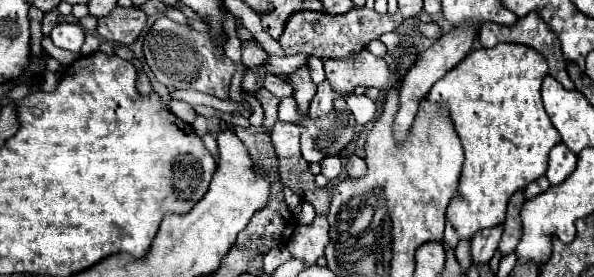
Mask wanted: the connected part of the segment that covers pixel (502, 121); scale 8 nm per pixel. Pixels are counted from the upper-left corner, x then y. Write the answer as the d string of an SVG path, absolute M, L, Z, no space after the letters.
M496 44L494 48L478 48L472 50L454 70L450 70L444 78L440 78L428 98L432 102L446 102L450 110L450 118L464 146L464 166L458 182L458 194L454 202L448 204L448 220L456 228L460 238L470 238L474 232L482 228L492 228L498 222L504 222L506 204L510 196L530 182L544 176L548 166L548 152L560 142L558 130L552 126L540 98L540 86L544 76L548 74L546 58L530 46L522 44Z

